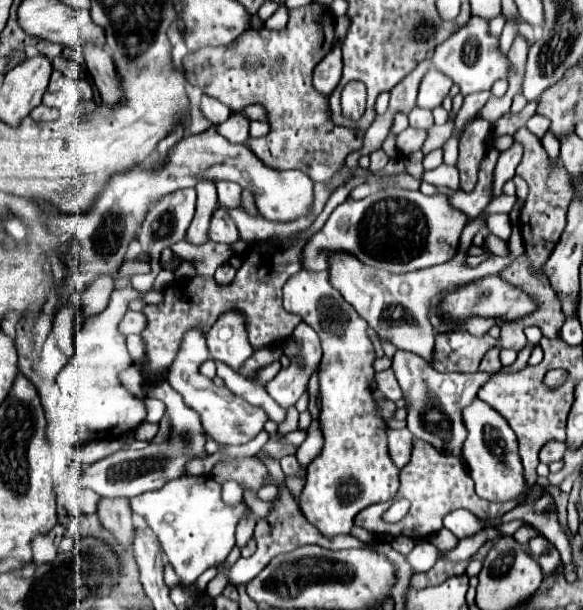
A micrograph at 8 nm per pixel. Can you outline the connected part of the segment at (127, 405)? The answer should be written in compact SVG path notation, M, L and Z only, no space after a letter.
M128 284L126 288L114 290L106 310L88 316L80 330L74 334L74 356L58 372L58 396L50 406L46 404L48 418L48 442L64 446L82 446L90 440L122 438L134 432L146 417L144 400L130 394L122 384L118 374L132 366L132 358L126 350L126 336L118 330L120 320L128 310L128 302L134 298L144 298Z

